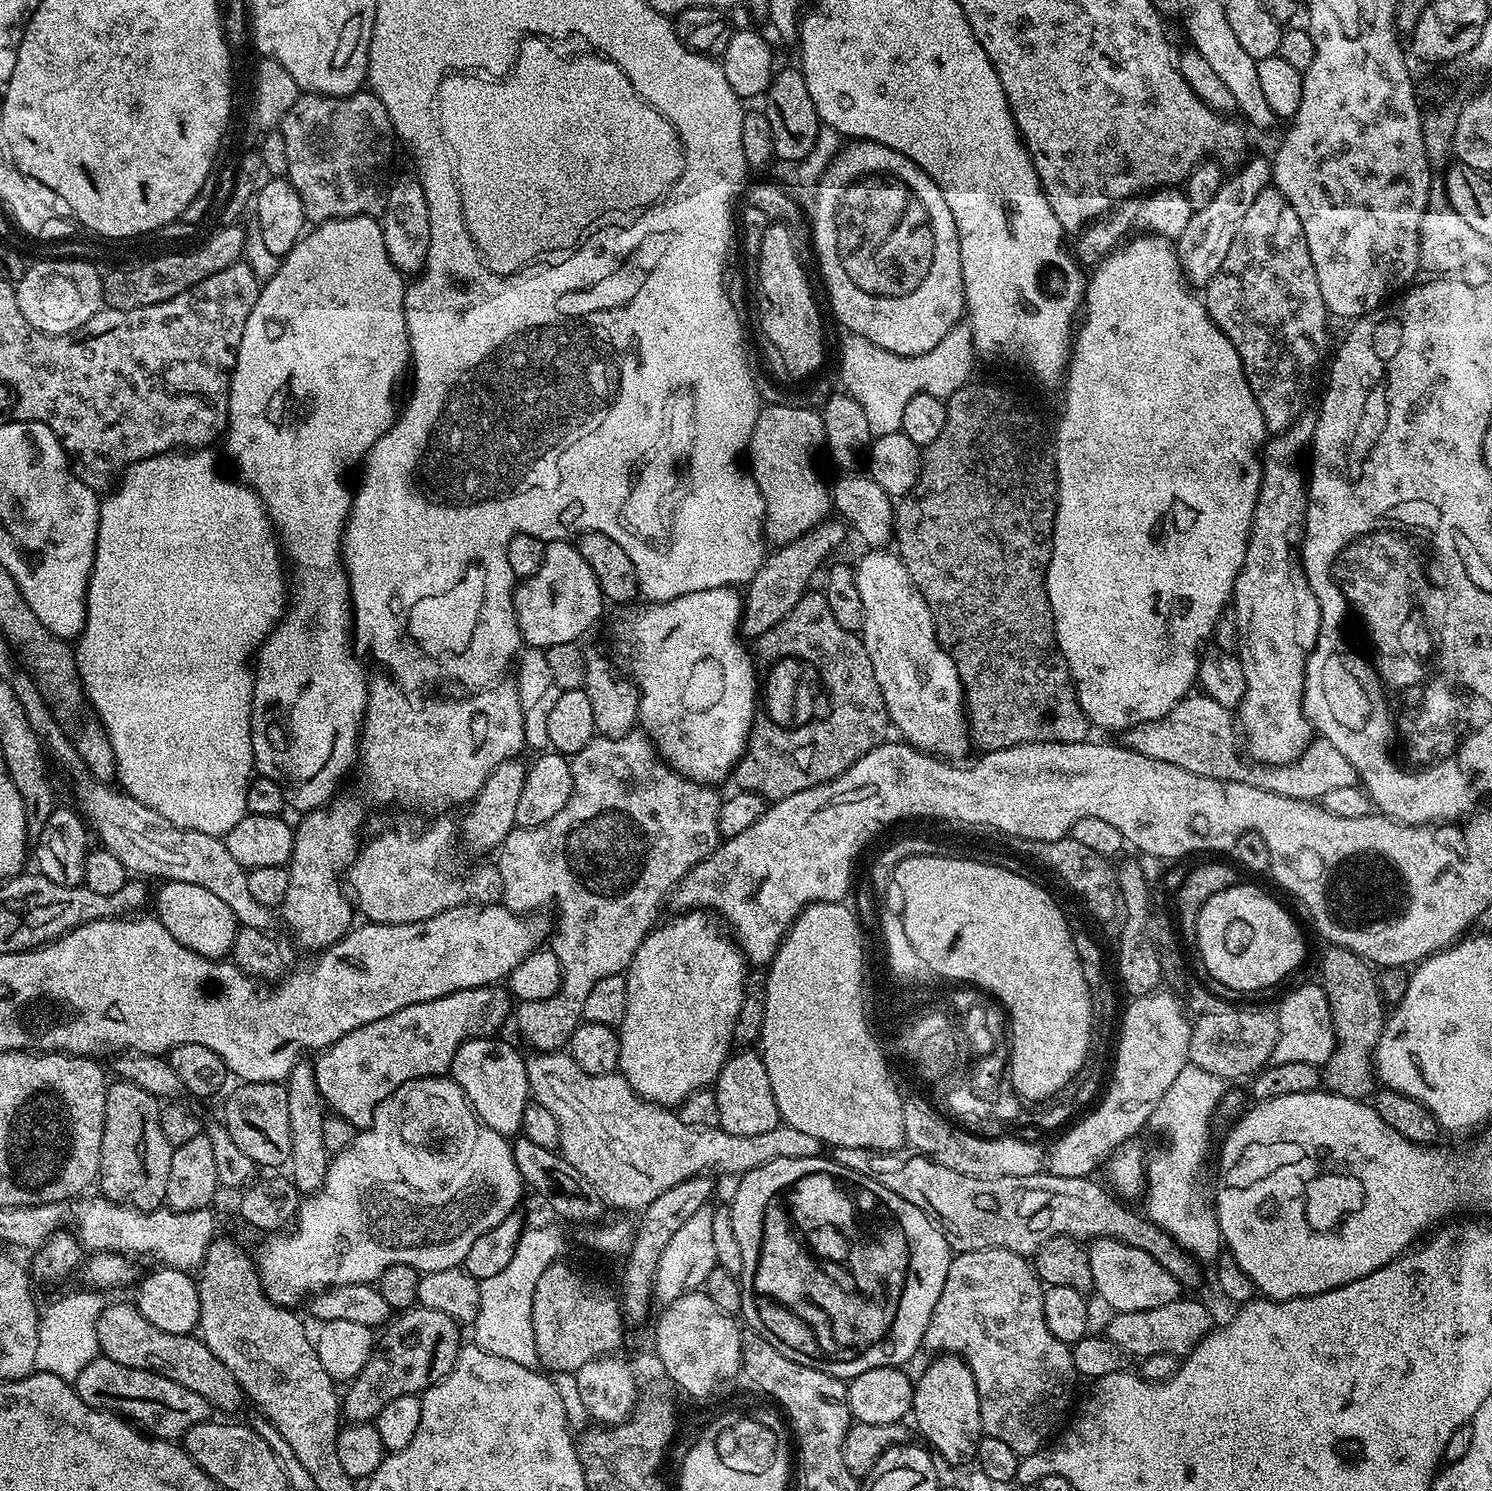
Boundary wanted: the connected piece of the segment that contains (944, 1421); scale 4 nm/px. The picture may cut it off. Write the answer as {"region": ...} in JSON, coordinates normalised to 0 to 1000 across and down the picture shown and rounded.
{"region":[[[647,916],[643,917],[622,918],[617,924],[614,923],[610,946],[613,960],[615,958],[619,962],[619,968],[635,982],[651,980],[660,959],[653,922]]]}

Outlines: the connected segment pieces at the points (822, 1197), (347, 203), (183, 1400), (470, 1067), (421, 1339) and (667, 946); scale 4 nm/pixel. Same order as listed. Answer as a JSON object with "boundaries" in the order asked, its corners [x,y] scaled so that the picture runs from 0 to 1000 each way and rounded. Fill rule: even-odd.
{"boundaries":[[[[525,775],[523,778],[517,778],[515,779],[511,779],[504,786],[499,786],[495,789],[496,795],[493,797],[493,800],[491,802],[491,808],[489,807],[489,812],[491,814],[491,822],[492,822],[492,830],[495,832],[500,832],[500,822],[501,822],[501,818],[508,818],[508,814],[511,813],[511,820],[509,820],[509,834],[508,834],[508,841],[507,841],[507,845],[548,845],[548,849],[547,850],[543,850],[543,852],[516,852],[516,850],[536,850],[536,849],[516,849],[516,848],[505,848],[505,852],[504,852],[504,856],[501,860],[496,860],[496,861],[503,861],[503,871],[504,871],[504,875],[507,877],[507,881],[508,881],[508,887],[509,887],[509,891],[507,893],[511,897],[513,897],[513,900],[516,900],[516,903],[519,903],[519,905],[521,905],[521,908],[527,908],[527,911],[529,911],[529,913],[535,913],[538,916],[543,916],[546,919],[551,919],[554,922],[557,923],[562,923],[564,924],[570,924],[574,922],[578,922],[580,919],[586,919],[586,917],[601,917],[606,916],[609,911],[613,908],[614,906],[617,906],[619,895],[621,895],[621,889],[623,889],[623,881],[626,881],[626,875],[629,873],[629,868],[631,868],[631,863],[634,863],[634,854],[637,852],[637,846],[639,844],[639,839],[636,837],[634,830],[631,828],[630,824],[625,821],[625,818],[621,814],[618,814],[618,812],[615,812],[615,809],[613,809],[610,806],[607,806],[607,803],[602,803],[602,801],[599,801],[599,798],[594,798],[594,795],[591,795],[588,793],[586,793],[586,790],[580,790],[578,787],[572,787],[572,785],[567,785],[567,782],[561,781],[560,778],[552,775]],[[540,787],[544,787],[544,810],[512,810],[511,812],[511,803],[516,803],[520,798],[523,799],[523,797],[529,793],[529,791],[534,791],[534,789],[540,789]]],[[[249,60],[235,62],[234,64],[216,64],[212,62],[204,62],[200,68],[192,74],[192,79],[189,79],[187,85],[189,93],[192,93],[192,119],[197,127],[200,127],[204,144],[207,148],[257,145],[261,125],[260,115],[263,113],[263,101],[267,97],[263,85],[263,78],[261,72],[256,71],[254,64]]],[[[66,908],[60,915],[55,916],[50,924],[50,930],[52,938],[55,938],[58,943],[77,947],[80,950],[90,954],[105,966],[120,966],[127,956],[135,955],[141,950],[140,940],[135,938],[135,935],[130,935],[130,932],[125,932],[125,930],[105,920],[82,916],[69,908]]],[[[335,697],[313,698],[307,707],[304,707],[302,721],[307,726],[307,728],[310,728],[320,750],[328,755],[328,758],[343,763],[349,759],[350,747],[355,740],[354,721],[352,709],[348,708],[339,698]]],[[[277,876],[266,883],[268,883],[254,894],[245,916],[243,916],[241,921],[231,930],[233,931],[231,934],[230,932],[229,950],[233,955],[251,953],[256,943],[264,940],[264,938],[284,934],[302,920],[308,907],[309,889],[299,884],[299,881]]],[[[463,611],[452,615],[448,620],[438,622],[430,634],[428,634],[418,655],[420,680],[414,690],[414,719],[431,738],[443,742],[454,742],[462,733],[475,729],[479,725],[491,705],[491,695],[494,694],[493,683],[497,677],[500,657],[498,638],[477,611]]]]}

